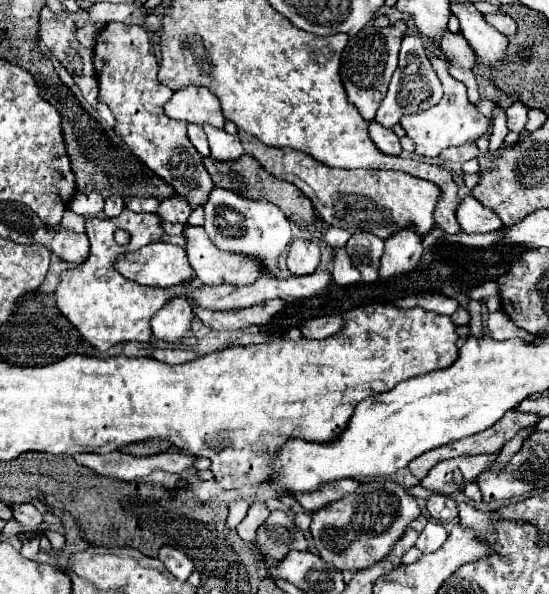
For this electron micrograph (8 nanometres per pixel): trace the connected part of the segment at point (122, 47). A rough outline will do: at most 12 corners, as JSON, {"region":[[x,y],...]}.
{"region":[[138,25],[94,47],[114,131],[192,209],[214,187]]}

